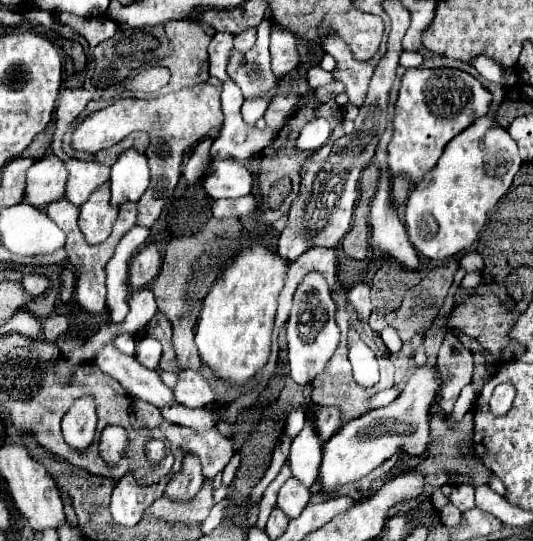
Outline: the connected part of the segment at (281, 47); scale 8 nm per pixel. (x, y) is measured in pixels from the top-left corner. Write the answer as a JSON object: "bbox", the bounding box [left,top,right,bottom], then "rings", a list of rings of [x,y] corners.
{"bbox":[270,26,298,78],"rings":[[[280,26],[272,28],[270,38],[270,56],[272,56],[272,72],[276,78],[282,78],[284,74],[298,68],[298,54],[294,52],[296,36]]]}

